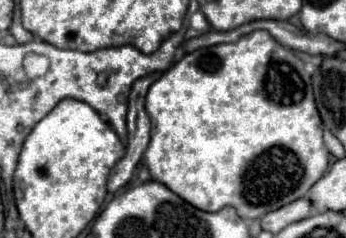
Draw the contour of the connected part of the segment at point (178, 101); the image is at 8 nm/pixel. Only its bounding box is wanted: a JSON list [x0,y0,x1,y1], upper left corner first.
[144,30,330,220]

